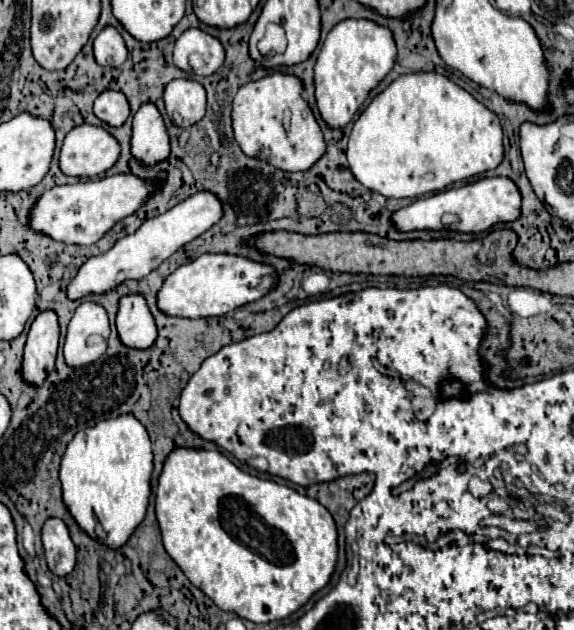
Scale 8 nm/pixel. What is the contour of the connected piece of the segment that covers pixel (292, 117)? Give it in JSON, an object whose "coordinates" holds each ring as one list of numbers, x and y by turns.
{"coordinates":[[275,72,275,74,269,74,261,80,255,80,255,82,241,86,239,92,235,94,235,100,233,100,231,118,233,118,233,132,235,132,235,140,237,140,239,148,247,156,267,160,271,166,275,166,279,170,285,170,285,172,309,170,325,154,323,134,315,122,311,108,301,98,301,80,295,76,285,76,285,74]]}

